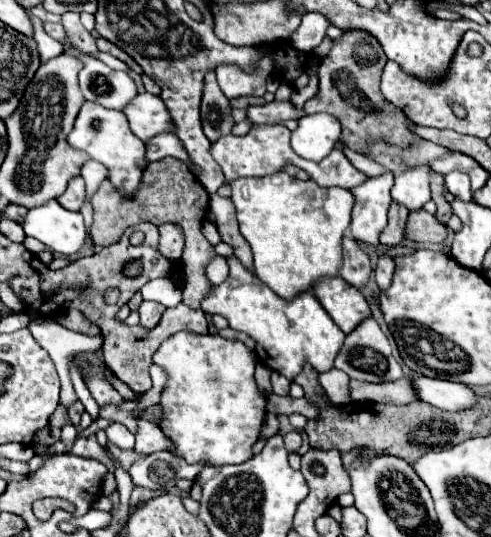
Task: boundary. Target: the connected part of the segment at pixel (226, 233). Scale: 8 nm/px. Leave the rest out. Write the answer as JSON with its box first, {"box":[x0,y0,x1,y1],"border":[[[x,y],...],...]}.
{"box":[210,195,252,271],"border":[[[212,195],[210,197],[210,211],[216,215],[216,227],[220,229],[222,239],[234,247],[234,255],[240,257],[242,265],[252,271],[252,251],[250,251],[246,239],[238,231],[234,203],[230,199],[220,197],[220,195]]]}

